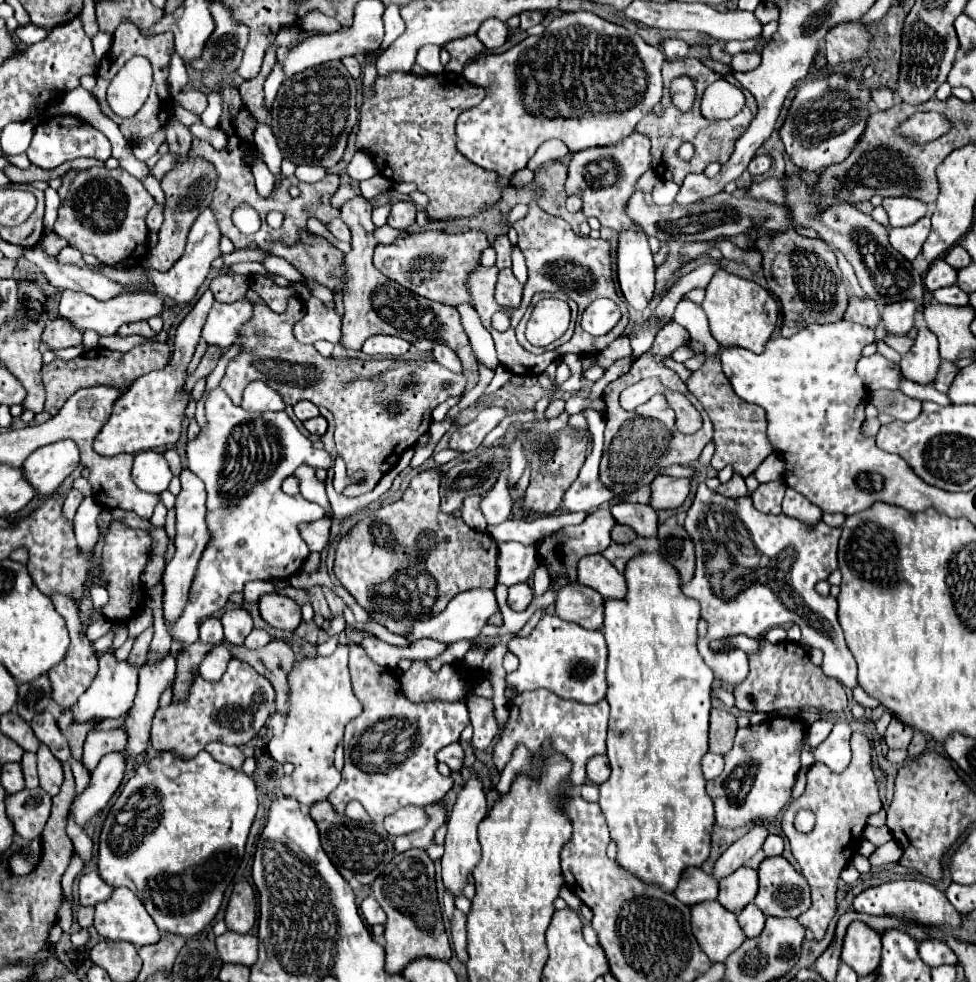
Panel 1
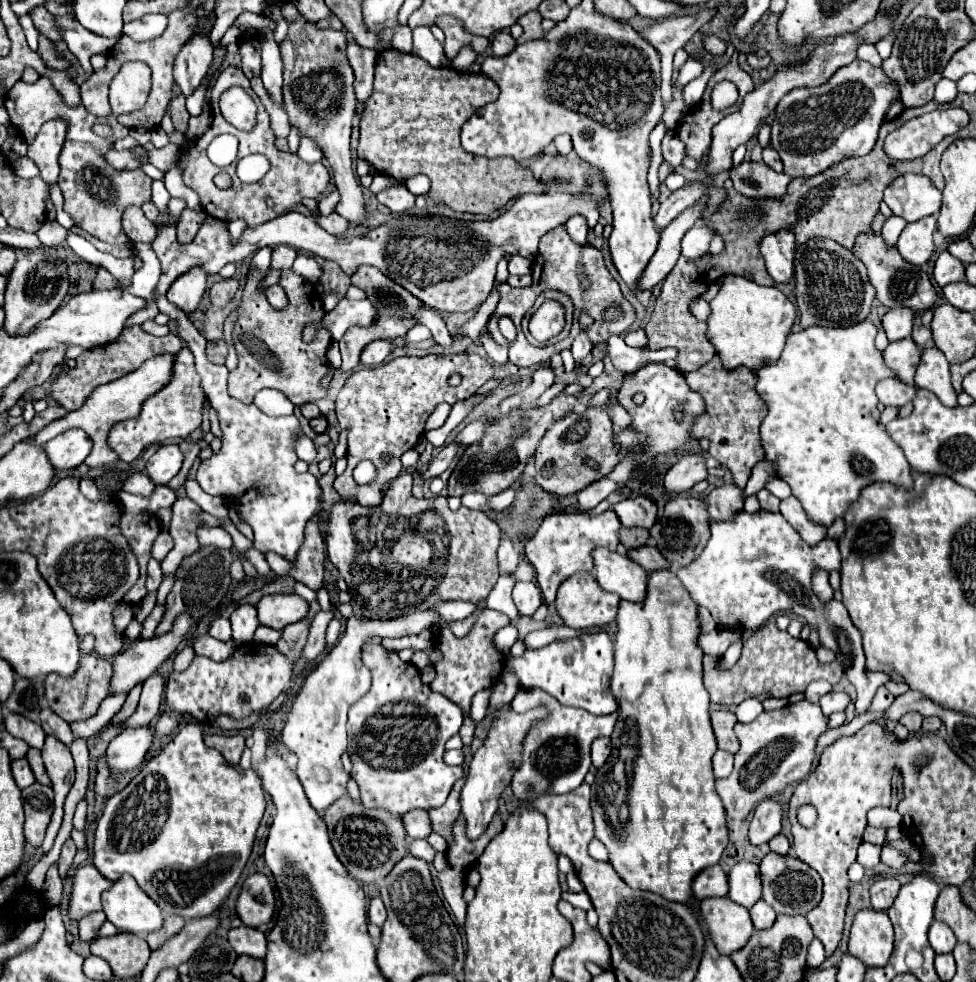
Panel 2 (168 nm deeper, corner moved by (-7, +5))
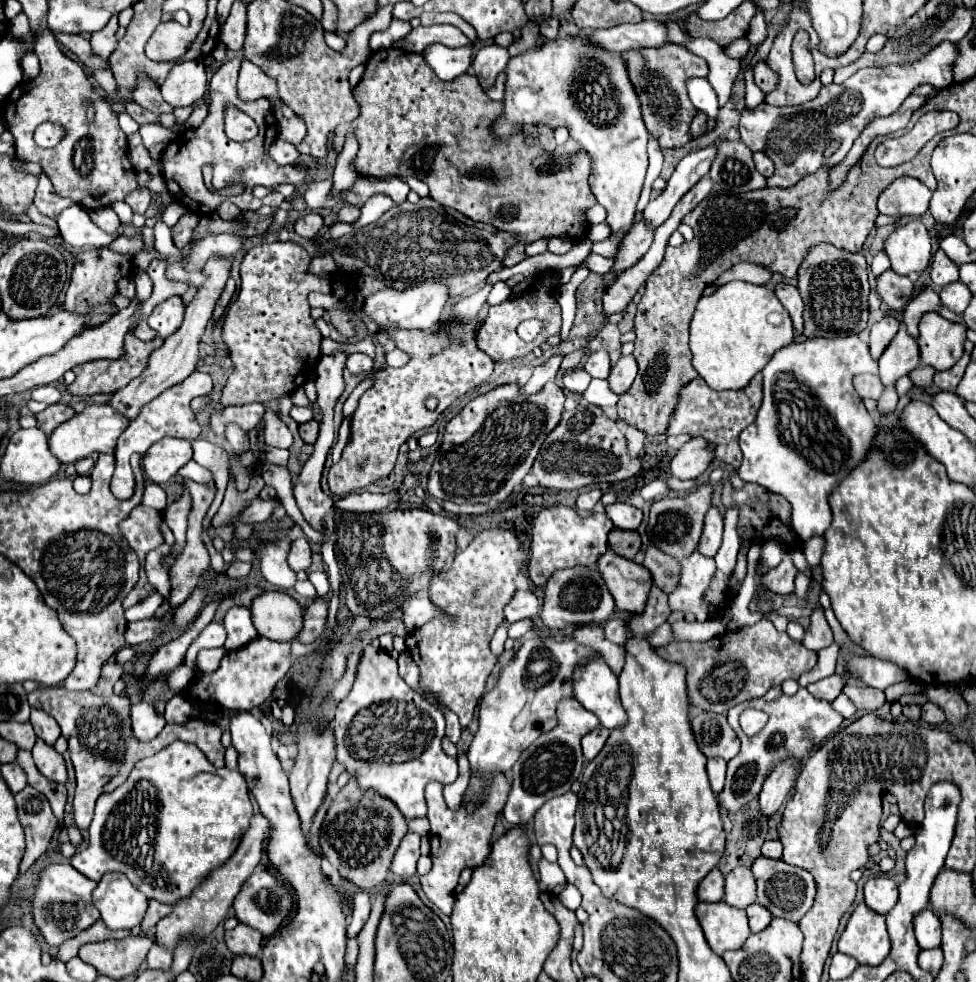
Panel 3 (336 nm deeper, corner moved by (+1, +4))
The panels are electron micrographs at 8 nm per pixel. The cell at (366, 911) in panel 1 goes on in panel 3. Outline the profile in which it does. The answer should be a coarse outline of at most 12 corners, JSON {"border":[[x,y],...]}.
{"border":[[358,891],[352,901],[348,937],[360,933],[370,917],[370,897]]}

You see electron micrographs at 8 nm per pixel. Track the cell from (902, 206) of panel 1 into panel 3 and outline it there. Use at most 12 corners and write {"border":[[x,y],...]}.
{"border":[[898,177],[878,197],[878,211],[920,217],[932,191]]}

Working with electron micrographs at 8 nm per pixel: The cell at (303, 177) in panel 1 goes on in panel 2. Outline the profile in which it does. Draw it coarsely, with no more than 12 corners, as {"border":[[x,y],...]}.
{"border":[[300,138],[296,152],[304,162],[320,162],[322,152],[312,138]]}

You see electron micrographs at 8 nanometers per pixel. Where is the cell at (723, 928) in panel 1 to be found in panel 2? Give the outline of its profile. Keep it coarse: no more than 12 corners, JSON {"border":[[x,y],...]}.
{"border":[[728,898],[702,900],[700,914],[720,954],[744,948],[750,912]]}

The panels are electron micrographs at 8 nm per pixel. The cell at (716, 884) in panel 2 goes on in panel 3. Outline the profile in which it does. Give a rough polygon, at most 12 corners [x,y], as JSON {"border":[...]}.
{"border":[[712,869],[698,885],[698,901],[722,901],[724,875]]}

